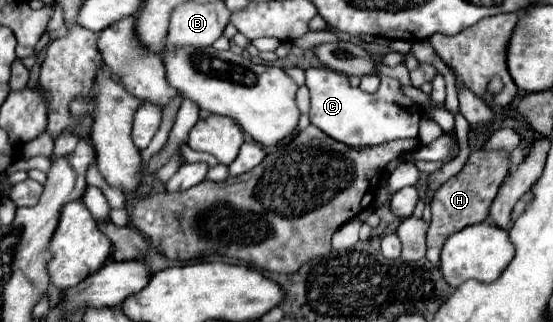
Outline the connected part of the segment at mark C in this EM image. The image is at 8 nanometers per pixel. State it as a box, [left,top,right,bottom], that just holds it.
[305,67,421,145]

